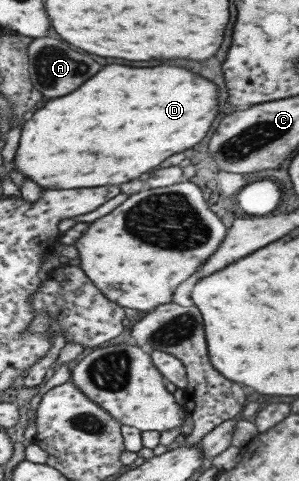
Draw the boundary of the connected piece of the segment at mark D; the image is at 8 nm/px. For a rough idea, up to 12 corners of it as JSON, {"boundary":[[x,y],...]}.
{"boundary":[[106,66],[48,102],[16,166],[50,190],[118,186],[198,144],[216,86]]}

